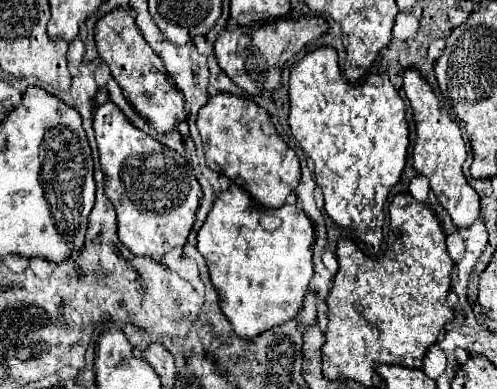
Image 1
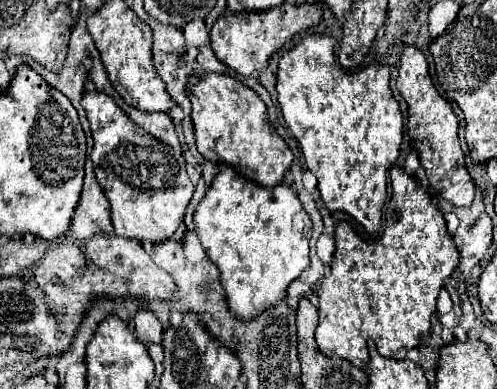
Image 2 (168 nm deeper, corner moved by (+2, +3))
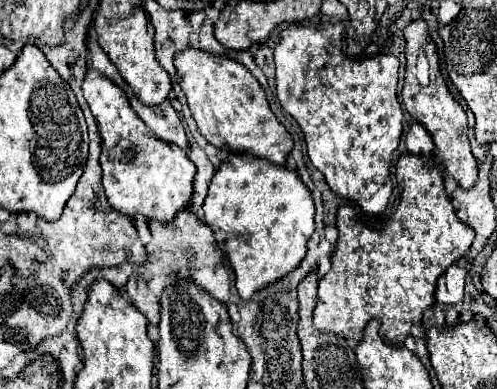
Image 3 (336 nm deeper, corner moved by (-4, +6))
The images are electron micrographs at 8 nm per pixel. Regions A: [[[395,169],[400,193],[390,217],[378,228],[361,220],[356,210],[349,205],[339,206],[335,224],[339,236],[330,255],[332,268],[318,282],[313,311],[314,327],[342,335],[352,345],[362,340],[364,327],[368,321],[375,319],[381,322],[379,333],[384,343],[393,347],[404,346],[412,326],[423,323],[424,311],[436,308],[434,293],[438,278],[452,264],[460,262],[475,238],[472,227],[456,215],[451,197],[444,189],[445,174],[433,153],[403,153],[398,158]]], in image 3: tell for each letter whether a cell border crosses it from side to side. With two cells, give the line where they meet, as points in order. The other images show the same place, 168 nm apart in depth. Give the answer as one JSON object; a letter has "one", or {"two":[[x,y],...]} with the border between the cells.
{"A":"one"}

